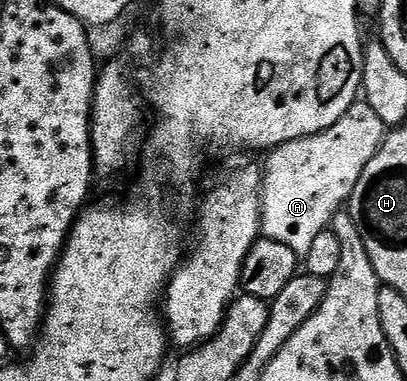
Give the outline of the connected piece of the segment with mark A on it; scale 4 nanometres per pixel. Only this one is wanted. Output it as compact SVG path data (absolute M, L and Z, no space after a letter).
M360 98L355 101L353 106L349 106L349 110L337 122L333 122L333 126L329 126L325 130L321 130L312 136L305 138L297 138L293 142L285 142L279 148L271 149L266 157L267 168L262 169L263 174L263 226L261 229L262 235L273 242L281 242L284 246L289 246L289 250L293 250L300 258L306 257L307 251L311 243L317 239L317 234L328 231L331 226L331 220L339 211L350 201L353 190L357 186L357 178L361 178L361 174L365 170L365 166L369 166L371 159L379 153L379 148L383 145L383 138L389 131L388 125L383 124L381 118L377 116L377 110L373 110L373 106L367 104L366 99Z

